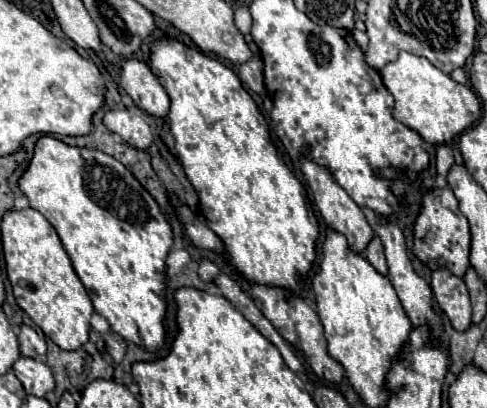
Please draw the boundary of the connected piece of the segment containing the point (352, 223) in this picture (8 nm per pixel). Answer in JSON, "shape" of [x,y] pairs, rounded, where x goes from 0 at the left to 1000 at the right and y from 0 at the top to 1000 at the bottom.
{"shape":[[[620,385],[620,424],[624,424],[628,444],[632,444],[632,458],[637,458],[641,478],[645,478],[649,507],[657,512],[657,522],[661,522],[669,551],[674,551],[682,566],[702,571],[702,576],[715,586],[719,615],[727,615],[727,620],[747,620],[752,605],[756,605],[756,596],[772,581],[772,571],[768,571],[768,561],[760,556],[760,547],[752,542],[743,512],[715,483],[715,473],[706,473],[706,463],[698,463],[698,458],[686,449],[686,439],[682,439],[682,429],[678,429],[674,414],[665,414],[665,409],[641,400],[637,390]]]}

